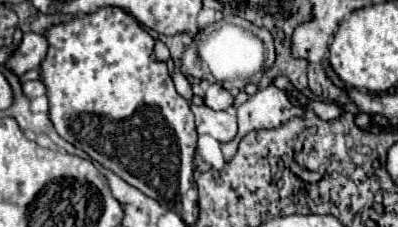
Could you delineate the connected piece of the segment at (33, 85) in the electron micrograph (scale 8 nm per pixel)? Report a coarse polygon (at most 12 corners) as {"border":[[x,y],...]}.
{"border":[[43,81],[23,83],[23,93],[29,99],[45,95]]}

